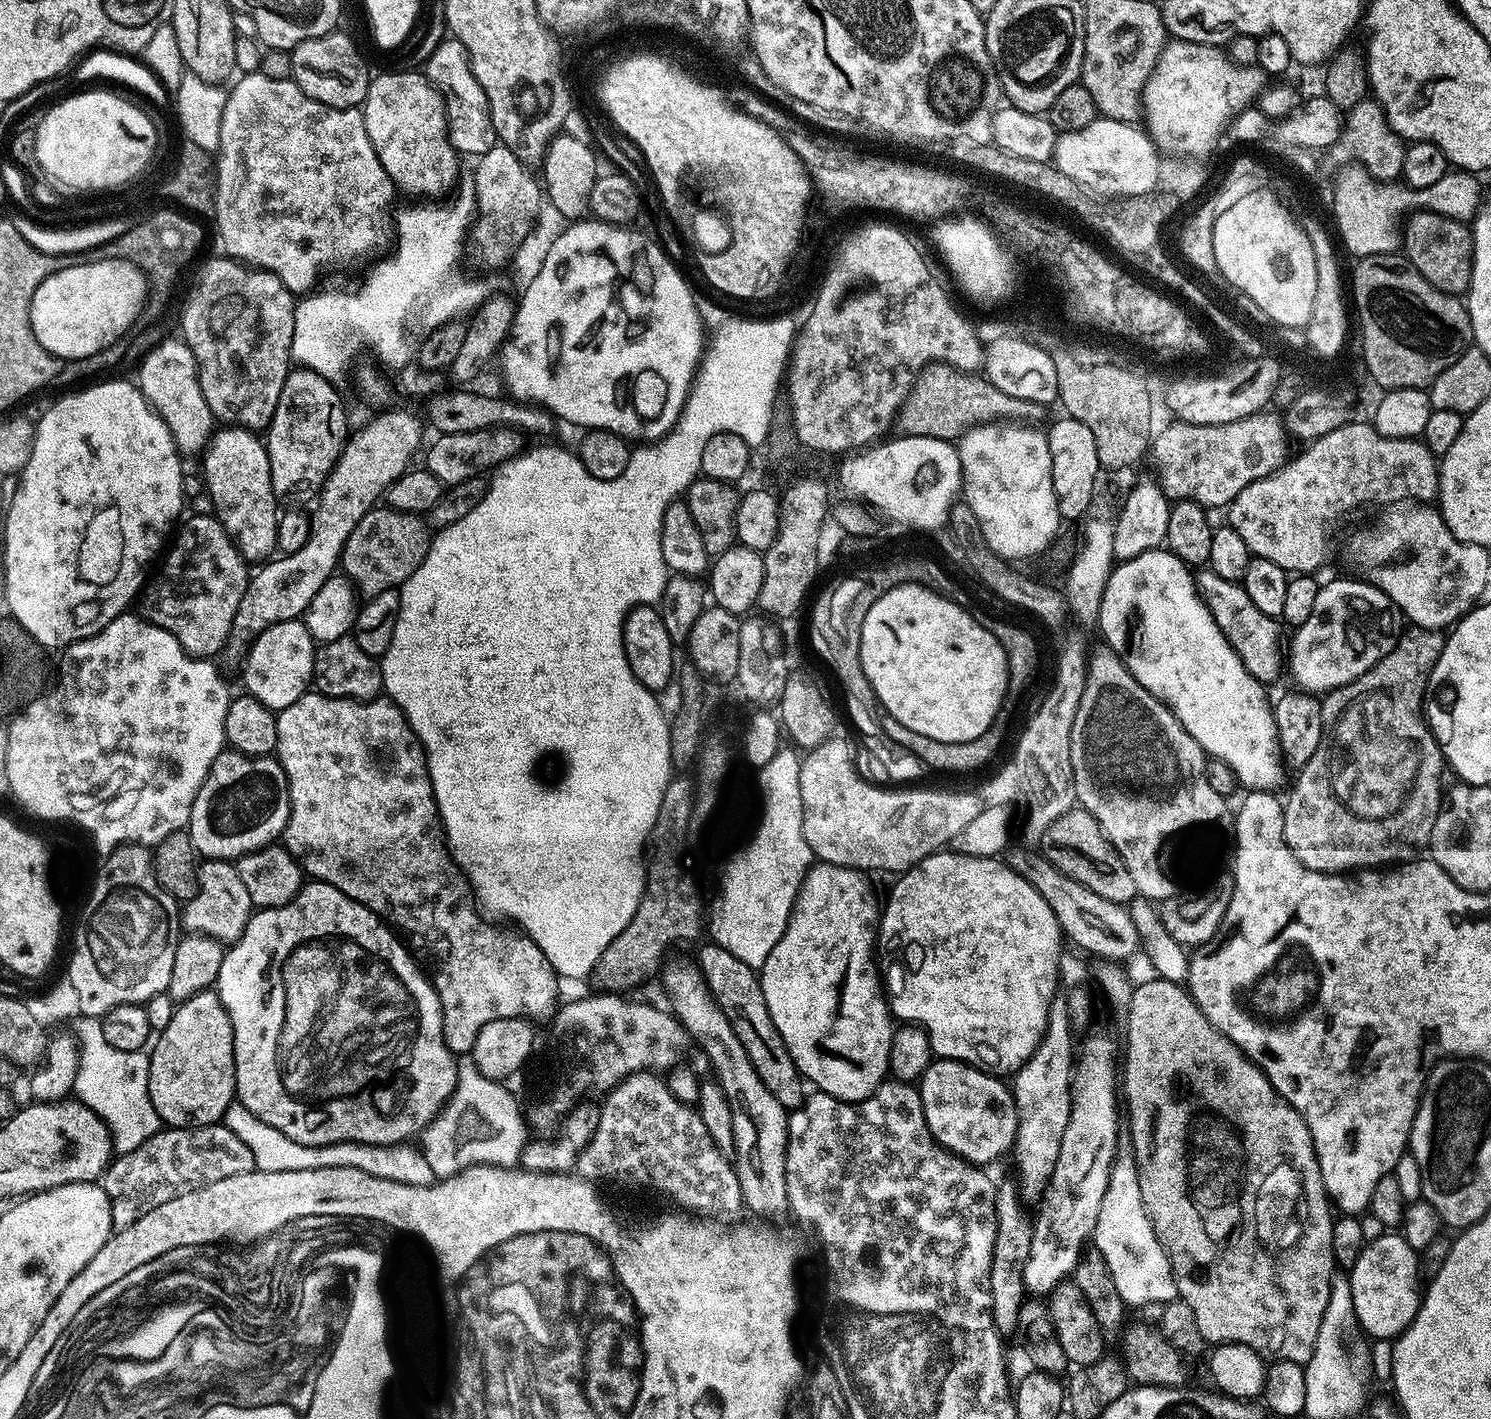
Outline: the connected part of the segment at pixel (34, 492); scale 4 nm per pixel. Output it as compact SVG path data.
M108 380L105 384L92 384L81 392L72 392L69 396L62 397L57 404L52 404L45 410L44 417L36 424L30 462L26 462L26 466L18 474L17 480L20 481L16 484L16 493L8 504L8 517L4 520L4 596L8 599L7 611L45 650L63 650L74 642L98 634L98 630L105 628L111 620L125 615L129 611L128 603L132 599L133 603L141 595L146 583L144 571L147 570L148 563L161 555L174 525L181 519L180 511L183 508L185 511L186 508L184 472L180 469L180 463L182 457L176 451L176 443L166 422L162 422L160 415L149 406L148 400L135 383Z

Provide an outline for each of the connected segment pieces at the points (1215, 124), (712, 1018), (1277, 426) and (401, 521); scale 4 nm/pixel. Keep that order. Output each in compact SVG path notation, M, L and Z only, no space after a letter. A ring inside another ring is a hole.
M1169 39L1144 83L1142 120L1146 131L1165 148L1215 153L1220 135L1225 135L1236 116L1259 101L1266 88L1264 81L1263 69L1239 64L1223 47Z
M678 956L669 957L662 966L660 979L673 1016L694 1044L698 1044L722 1086L733 1115L734 1146L732 1165L738 1178L741 1201L760 1216L780 1216L789 1211L786 1194L785 1147L788 1144L789 1113L778 1098L766 1089L746 1048L742 1046L729 1019L714 999L699 963Z
M1272 410L1255 412L1238 422L1196 424L1171 421L1153 435L1150 460L1154 462L1156 482L1169 501L1192 500L1205 509L1227 507L1250 484L1284 466L1290 436L1287 425Z
M377 506L354 526L344 543L342 572L365 597L382 594L382 590L399 589L426 558L432 546L433 533L423 515L400 512L396 508ZM361 588L361 589L360 589Z

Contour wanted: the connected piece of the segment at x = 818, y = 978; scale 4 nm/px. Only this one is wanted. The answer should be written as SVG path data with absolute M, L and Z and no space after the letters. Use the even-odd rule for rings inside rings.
M823 862L813 863L804 876L786 930L782 934L782 938L778 938L778 946L774 946L774 950L770 950L770 958L766 958L766 962L758 969L762 994L766 998L766 1010L770 1010L770 1018L774 1018L774 1026L778 1026L778 1034L782 1034L782 1042L786 1042L786 1050L790 1050L790 1058L794 1058L794 1066L800 1072L801 1077L809 1085L816 1084L812 1086L819 1091L849 1102L864 1100L872 1095L889 1075L888 1059L890 1058L890 1042L894 1027L894 1017L886 999L886 988L882 983L881 973L880 976L876 973L875 956L878 956L878 925L882 908L878 900L876 904L876 892L872 889L871 882L864 876L867 875L859 868L847 868Z

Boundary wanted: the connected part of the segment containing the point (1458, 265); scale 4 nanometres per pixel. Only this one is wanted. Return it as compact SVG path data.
M1416 210L1407 217L1402 240L1409 265L1420 272L1426 282L1452 296L1463 297L1467 293L1472 281L1472 229L1465 221L1437 212Z

